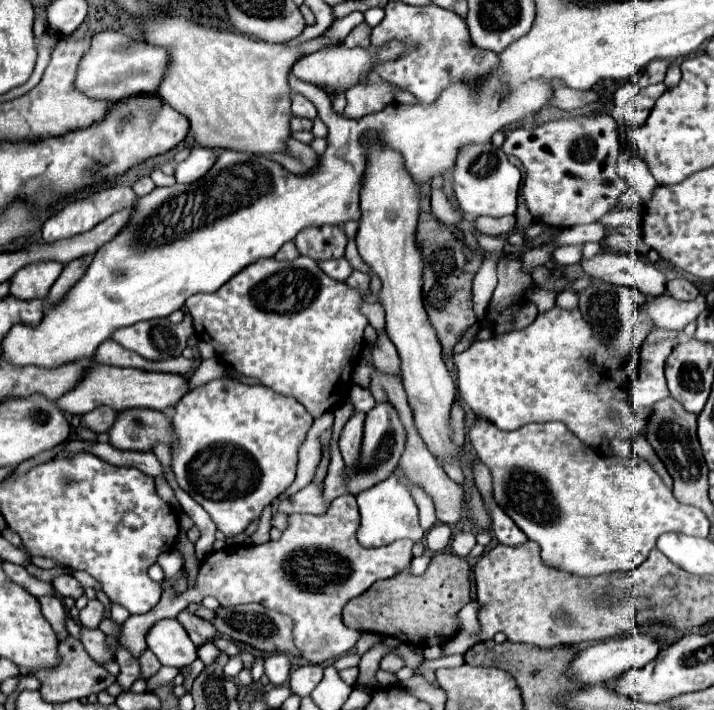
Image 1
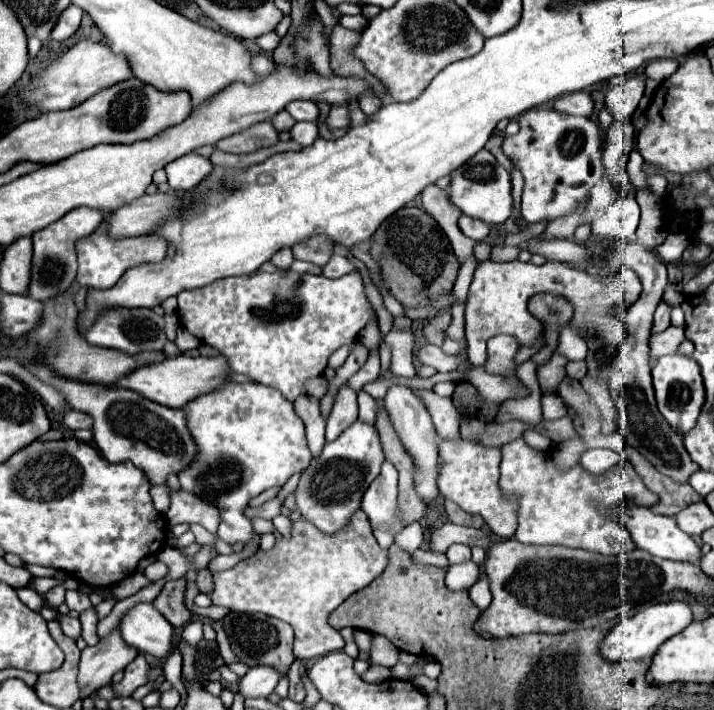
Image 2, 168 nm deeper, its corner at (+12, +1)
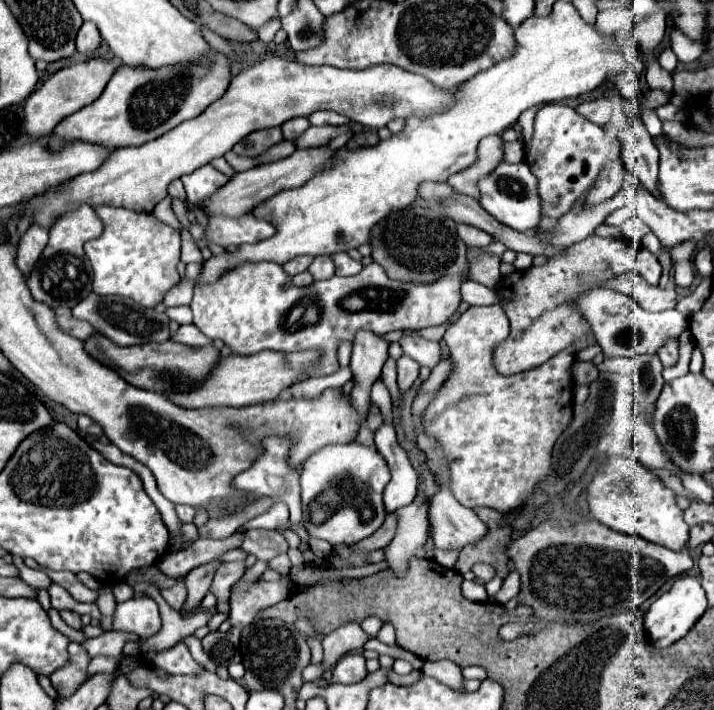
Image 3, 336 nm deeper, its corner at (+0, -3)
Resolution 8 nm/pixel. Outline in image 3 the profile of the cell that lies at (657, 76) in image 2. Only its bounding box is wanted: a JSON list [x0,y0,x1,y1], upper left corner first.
[660,49,678,73]

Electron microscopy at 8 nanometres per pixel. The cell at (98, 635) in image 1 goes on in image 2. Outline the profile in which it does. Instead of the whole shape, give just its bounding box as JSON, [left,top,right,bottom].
[60,615,82,639]

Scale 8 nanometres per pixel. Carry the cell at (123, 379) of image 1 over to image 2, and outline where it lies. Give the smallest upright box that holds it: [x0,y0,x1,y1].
[110,357,228,409]

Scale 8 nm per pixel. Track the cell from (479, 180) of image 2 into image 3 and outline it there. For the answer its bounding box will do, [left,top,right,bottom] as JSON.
[480,163,542,231]

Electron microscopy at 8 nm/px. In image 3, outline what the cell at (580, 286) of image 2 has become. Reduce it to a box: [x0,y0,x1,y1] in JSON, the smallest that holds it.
[494,235,662,375]

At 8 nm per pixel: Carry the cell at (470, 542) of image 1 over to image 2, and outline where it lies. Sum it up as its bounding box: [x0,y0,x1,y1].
[446,543,470,565]

